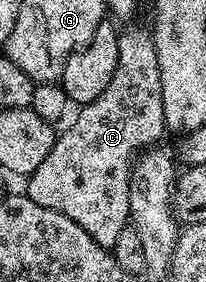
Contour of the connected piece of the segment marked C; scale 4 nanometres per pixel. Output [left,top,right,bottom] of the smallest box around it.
[26,29,166,250]

